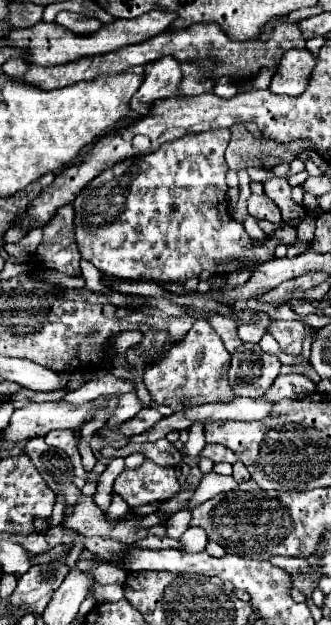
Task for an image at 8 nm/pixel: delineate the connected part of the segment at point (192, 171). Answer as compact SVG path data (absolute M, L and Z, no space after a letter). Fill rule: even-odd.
M228 128L196 132L174 142L166 142L156 152L120 160L98 174L74 200L74 230L80 256L96 266L104 276L152 280L158 284L184 284L202 270L208 270L210 274L228 274L234 270L256 268L266 262L270 256L262 250L262 242L252 240L244 228L236 228L236 222L228 212L225 180L228 164L224 160L228 142Z

